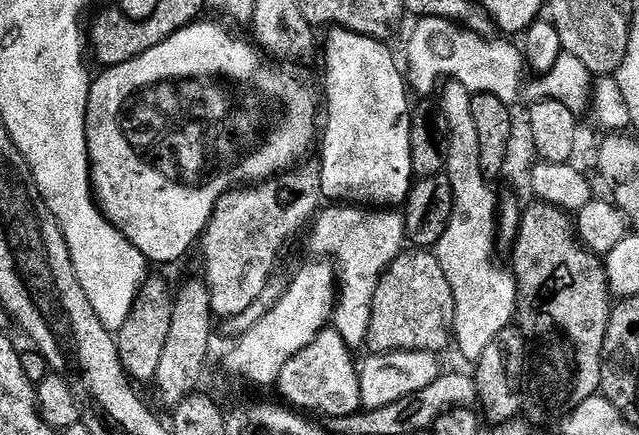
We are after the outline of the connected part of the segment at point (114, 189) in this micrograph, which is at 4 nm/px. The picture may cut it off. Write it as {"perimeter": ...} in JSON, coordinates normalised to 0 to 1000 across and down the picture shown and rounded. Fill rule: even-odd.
{"perimeter":[[[208,336],[199,340],[136,340],[142,366],[142,421],[146,448],[161,494],[192,540],[194,554],[205,561],[230,598],[243,607],[268,607],[280,598],[299,568],[307,568],[308,554],[324,529],[324,513],[336,487],[336,432],[322,432],[316,439],[293,441],[286,432],[274,432],[261,423],[232,382],[221,372],[221,363],[208,354]]]}

